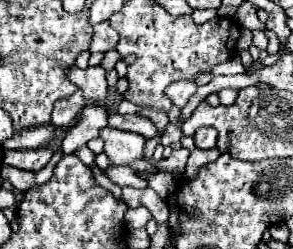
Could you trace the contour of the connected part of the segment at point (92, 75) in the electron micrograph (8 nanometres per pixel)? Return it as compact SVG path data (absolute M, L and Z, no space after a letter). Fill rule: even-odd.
M100 65L88 67L88 69L72 67L68 71L68 77L72 79L72 83L76 83L82 89L88 103L106 105L108 95L110 95L110 87L106 83L106 71Z

